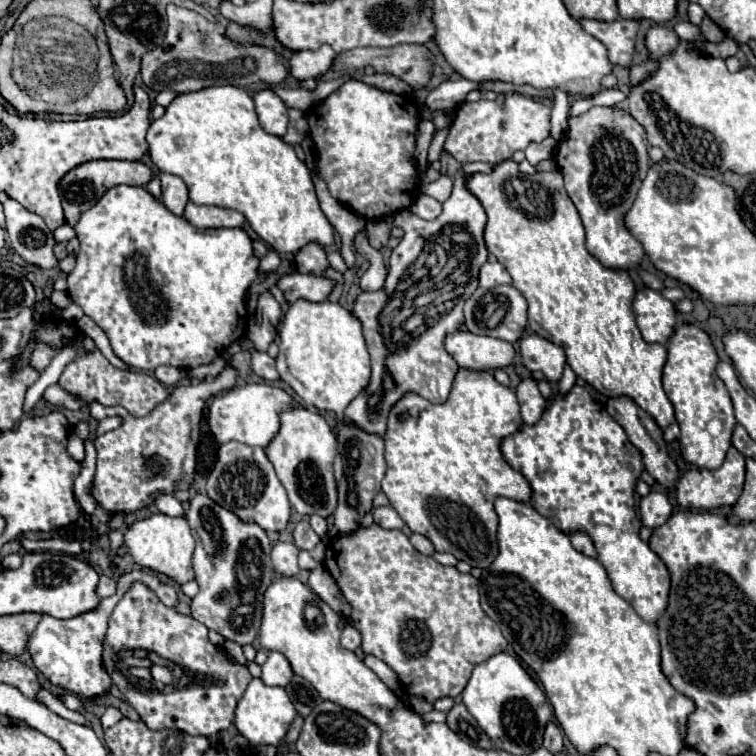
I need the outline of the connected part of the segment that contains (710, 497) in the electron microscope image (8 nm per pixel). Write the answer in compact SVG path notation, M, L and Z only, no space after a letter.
M734 447L728 449L726 459L722 463L720 469L708 471L708 469L690 469L686 471L678 485L676 485L676 497L678 503L686 509L716 509L716 507L724 507L724 505L734 505L742 493L742 485L744 485L744 455L740 451L736 451Z

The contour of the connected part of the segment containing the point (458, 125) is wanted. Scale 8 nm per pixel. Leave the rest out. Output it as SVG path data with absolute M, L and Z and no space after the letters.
M506 93L496 101L462 103L454 115L444 149L462 165L474 161L496 165L510 159L514 151L524 151L532 141L544 141L548 135L550 107L520 93Z

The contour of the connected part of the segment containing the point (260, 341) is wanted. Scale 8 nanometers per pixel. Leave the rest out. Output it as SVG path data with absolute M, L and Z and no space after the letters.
M262 293L256 307L256 325L248 329L248 339L254 343L258 351L266 351L268 345L274 341L280 317L280 303L270 293Z

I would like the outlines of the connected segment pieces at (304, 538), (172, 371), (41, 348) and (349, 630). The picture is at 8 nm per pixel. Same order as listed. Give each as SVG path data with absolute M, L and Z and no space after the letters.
M302 519L302 521L296 525L296 529L294 529L294 545L296 545L298 549L310 551L310 549L314 549L318 543L320 543L320 537L314 533L314 529L310 527L310 523L308 523L306 519Z
M158 367L158 369L154 371L154 375L156 375L158 381L162 381L164 385L176 385L176 383L180 383L180 381L186 377L186 373L184 373L182 369L176 369L176 367Z
M38 343L36 349L34 349L34 353L32 353L30 365L36 367L38 371L42 371L44 367L48 367L48 363L52 361L54 355L56 355L56 351L54 351L52 347L48 347L48 345L44 345L44 343Z
M346 625L344 629L342 629L342 647L344 649L350 649L350 651L354 651L354 649L358 649L360 647L360 643L362 643L362 637L360 637L360 633L358 633L358 629L354 629L352 625Z

